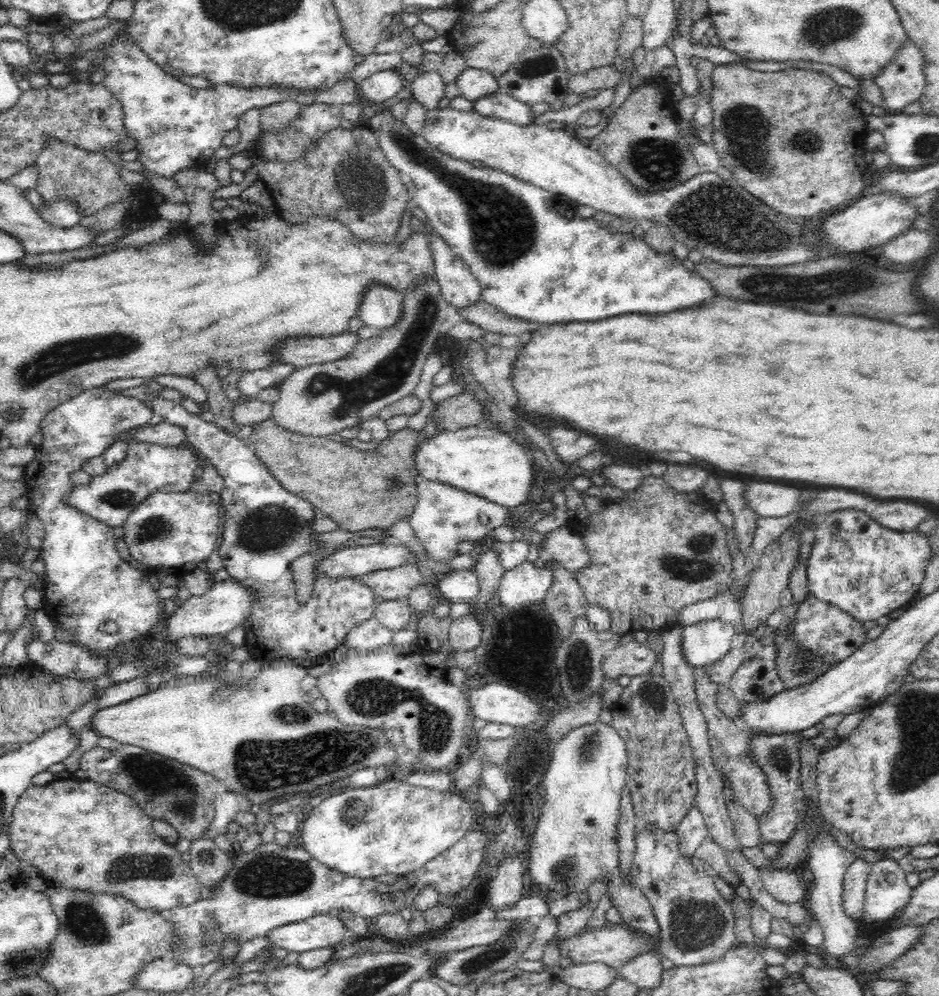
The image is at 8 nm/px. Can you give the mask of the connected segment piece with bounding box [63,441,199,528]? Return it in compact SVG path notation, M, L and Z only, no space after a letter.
M131 442L124 460L93 476L88 484L74 485L63 501L82 514L95 518L114 528L122 526L129 514L147 497L155 492L186 492L194 482L194 470L198 468L196 451L189 445L160 446Z

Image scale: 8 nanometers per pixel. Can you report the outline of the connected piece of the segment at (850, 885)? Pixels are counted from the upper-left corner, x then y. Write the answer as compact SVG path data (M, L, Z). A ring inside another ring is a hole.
M856 857L843 876L842 909L852 919L856 919L863 910L867 878L872 865L861 857Z

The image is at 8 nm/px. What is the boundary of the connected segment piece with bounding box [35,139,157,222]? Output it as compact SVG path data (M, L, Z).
M51 139L43 149L43 152L38 156L35 164L36 169L38 169L35 189L42 197L42 202L54 202L54 200L58 200L58 198L73 200L73 202L80 207L82 217L85 217L94 215L99 210L106 208L106 206L127 200L130 204L128 204L128 208L126 208L126 215L128 215L133 222L148 221L152 219L156 213L157 207L154 206L149 198L150 192L141 188L140 184L126 184L126 182L122 182L120 172L118 172L119 166L110 162L102 153L86 153L86 151L78 149L78 146L60 143L60 141Z

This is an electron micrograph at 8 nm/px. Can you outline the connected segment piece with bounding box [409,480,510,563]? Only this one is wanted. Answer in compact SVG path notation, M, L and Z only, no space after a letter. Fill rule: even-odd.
M421 481L416 484L418 500L409 517L415 538L432 562L448 562L457 555L462 540L482 540L490 530L510 524L510 509L484 500L475 494L443 482Z

